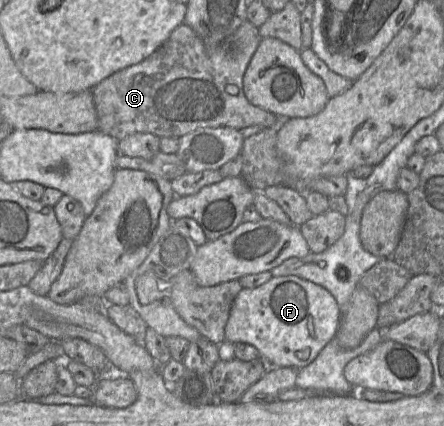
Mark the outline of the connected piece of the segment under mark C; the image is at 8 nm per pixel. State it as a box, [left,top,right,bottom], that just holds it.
[90,20,279,141]

